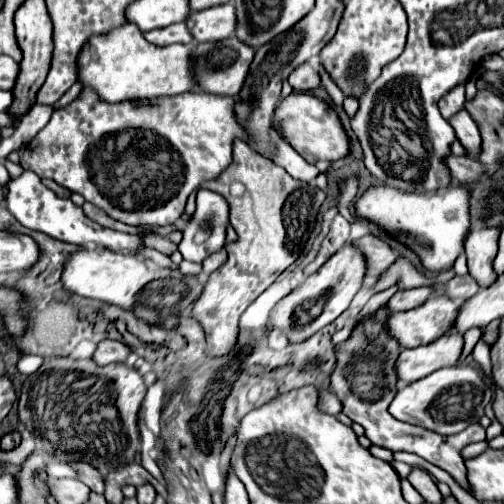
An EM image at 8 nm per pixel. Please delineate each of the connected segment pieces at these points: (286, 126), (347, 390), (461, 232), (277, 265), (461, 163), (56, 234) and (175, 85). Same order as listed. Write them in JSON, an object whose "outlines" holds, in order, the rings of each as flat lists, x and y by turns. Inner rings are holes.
{"outlines":[[[292,92,276,106,276,112,272,116,272,128,276,128,292,144,292,148,310,164,318,160,340,160,350,150,350,140,336,112,324,100,314,98,306,92]],[[382,308,376,312,374,320,366,320,358,324,358,328,352,332,350,340,336,346,336,368,332,374,332,390,334,394,344,402,344,414,348,414,354,422,362,424,366,428,366,436,376,444,390,448,394,452,412,452,428,462,440,466,446,470,466,492,472,494,472,488,468,488,468,472,466,462,462,458,462,448,486,440,486,428,480,424,472,424,464,432,458,432,456,436,440,436,432,430,418,428,400,420,394,420,388,412,390,400,396,396,396,358,400,354,400,344,386,334,384,322,388,318,388,310]],[[372,184,356,198,354,212,412,250,428,272,442,272,452,268,464,250,464,240,470,230,470,190,468,186,450,186,446,192,412,194,384,184]],[[234,140,232,164,218,178,204,182,201,188,220,192,228,200,230,224,238,234,236,242,226,244,226,264,208,276,202,294,192,304,192,318,202,324,206,334,206,352,216,358,236,346,242,312,300,256,326,194,316,186,312,190,308,184,294,180,284,168,270,164,244,140],[234,182,242,184,244,190,234,194]],[[450,154,448,158,448,168,452,170,452,178,454,180,458,180,458,182,476,182,478,180,478,174,484,170,482,168,482,164,478,162,478,160,472,160,472,158,468,158,468,156,454,156,454,154]],[[27,170,8,182,8,194,6,194,6,208,10,210,10,214,14,214,14,218,30,228,30,230,38,230,38,232,44,232,56,240,62,240,62,242,70,242,70,244,80,244,80,246,86,246,86,244,100,244,108,250,114,250,114,252,122,252,122,254,140,254,140,250,144,248,144,236,142,234,126,234,126,232,116,232,116,230,110,230,110,228,104,228,96,222,92,222,84,212,82,208,74,206,72,200,64,200,64,198,58,198,54,196,52,190,48,190,40,178,34,174,31,170]],[[124,24,112,32,106,32,106,36,92,36,92,40,84,44,78,56,78,82,82,84,82,90,92,88,104,102,176,96,196,88,196,82,190,70,190,52,192,52,192,46,154,46,144,40,144,36,134,24]]]}

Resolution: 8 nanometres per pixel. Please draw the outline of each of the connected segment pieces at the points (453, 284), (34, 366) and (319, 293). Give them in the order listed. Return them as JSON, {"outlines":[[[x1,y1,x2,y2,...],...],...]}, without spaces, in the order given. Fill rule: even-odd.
{"outlines":[[[470,274,454,276,444,284,444,288,446,288,446,296,452,300,468,300,478,292,478,284]],[[26,354,26,356,22,356,20,358,20,362,18,362,18,370,22,372,22,374,32,374,32,372,36,372,40,366,44,364,44,358,42,356,34,356,34,354]],[[344,244,330,260,326,260,314,274,306,278,306,282,284,296,270,312,270,320,266,324,266,330,280,330,288,342,304,342,312,334,316,334,320,328,334,322,350,304,354,294,362,288,364,278,364,256,360,250,356,250,352,244]]]}

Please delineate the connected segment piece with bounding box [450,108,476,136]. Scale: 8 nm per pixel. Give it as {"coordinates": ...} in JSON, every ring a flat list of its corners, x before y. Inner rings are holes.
{"coordinates":[[466,108,456,112,456,116,452,116,450,124,456,130,456,136,466,136,466,128,476,128,476,122,472,120,472,116,468,116]]}

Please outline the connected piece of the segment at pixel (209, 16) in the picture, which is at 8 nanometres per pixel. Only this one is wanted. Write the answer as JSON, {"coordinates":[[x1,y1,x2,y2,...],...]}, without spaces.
{"coordinates":[[220,4,216,8,206,8,200,12,192,12,186,20,188,30,196,42,218,42,228,38,236,28,234,6]]}

